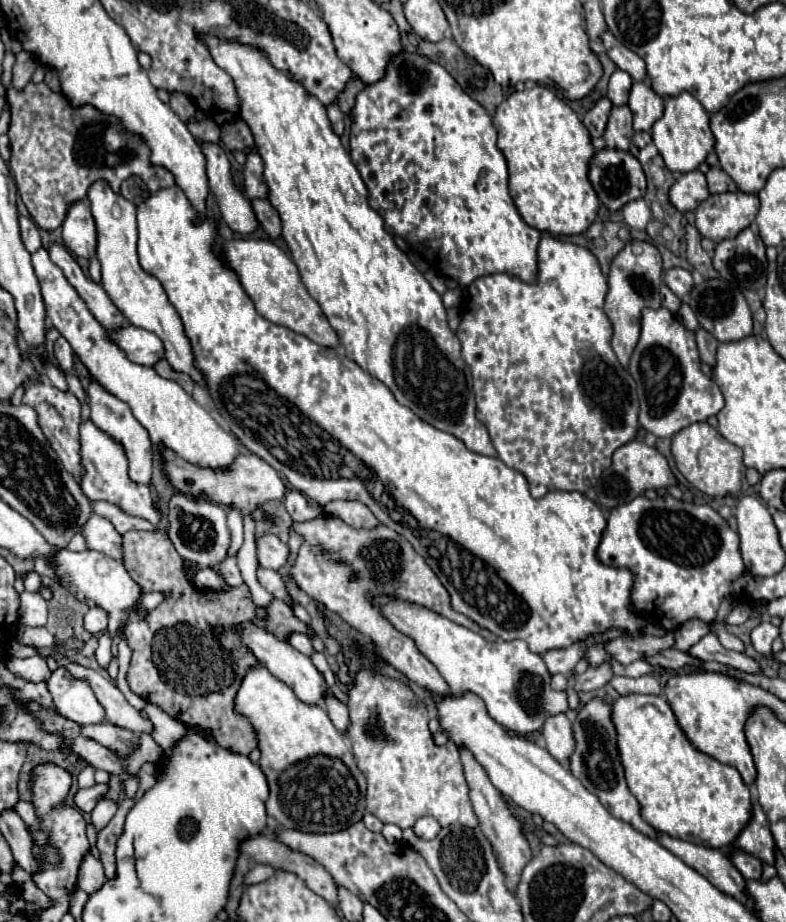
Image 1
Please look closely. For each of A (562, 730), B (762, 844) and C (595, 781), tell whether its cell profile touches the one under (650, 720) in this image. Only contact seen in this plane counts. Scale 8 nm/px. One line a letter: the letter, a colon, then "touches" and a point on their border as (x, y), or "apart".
A: apart
B: touches (748, 820)
C: touches (624, 774)

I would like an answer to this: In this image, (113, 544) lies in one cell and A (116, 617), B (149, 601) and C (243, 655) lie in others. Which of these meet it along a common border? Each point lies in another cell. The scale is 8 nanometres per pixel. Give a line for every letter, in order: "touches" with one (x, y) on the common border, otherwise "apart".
A: touches (105, 553)
B: apart
C: touches (121, 549)

